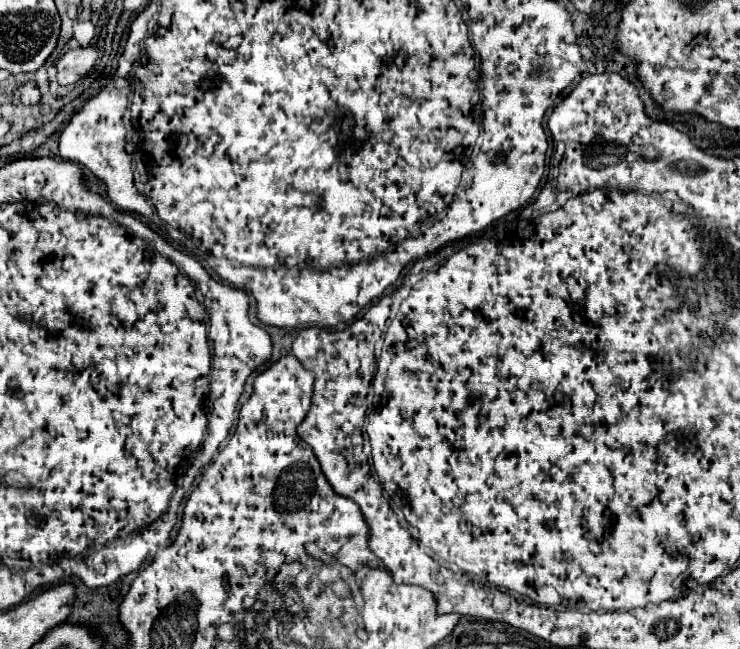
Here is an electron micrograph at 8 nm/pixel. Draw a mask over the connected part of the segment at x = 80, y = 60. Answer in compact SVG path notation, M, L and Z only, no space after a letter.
M86 46L86 48L76 48L66 52L56 62L58 84L66 86L66 84L80 82L82 78L86 78L86 74L92 72L98 58L100 58L100 50L96 46Z

